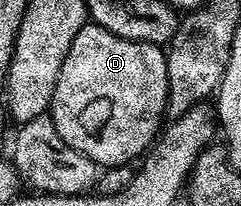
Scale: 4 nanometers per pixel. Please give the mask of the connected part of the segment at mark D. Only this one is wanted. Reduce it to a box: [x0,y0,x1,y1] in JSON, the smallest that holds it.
[51,24,168,167]

